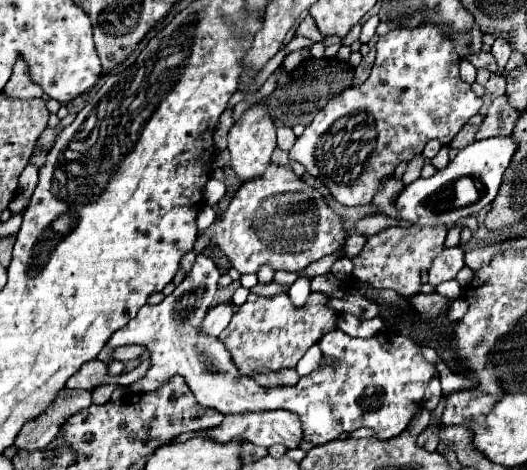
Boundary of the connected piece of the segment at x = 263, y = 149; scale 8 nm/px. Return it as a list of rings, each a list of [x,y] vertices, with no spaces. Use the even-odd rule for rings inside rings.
[[[262,103],[250,107],[230,129],[228,133],[228,151],[230,151],[230,167],[242,179],[254,179],[264,173],[266,165],[270,163],[270,155],[276,149],[276,127],[270,121],[270,115]]]

